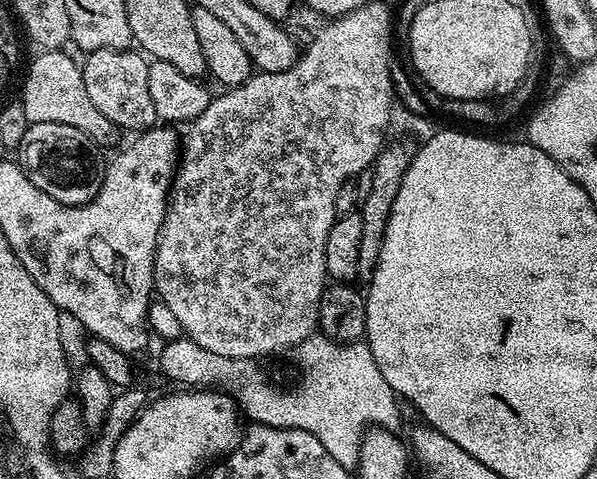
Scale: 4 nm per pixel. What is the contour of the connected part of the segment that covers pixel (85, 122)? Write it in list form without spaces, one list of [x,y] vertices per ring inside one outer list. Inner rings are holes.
[[[41,50],[40,56],[28,67],[28,76],[24,79],[22,102],[29,123],[57,123],[74,125],[90,137],[97,147],[107,149],[112,138],[118,135],[118,128],[96,108],[86,94],[86,81],[82,81],[81,64],[67,55],[67,50]]]

